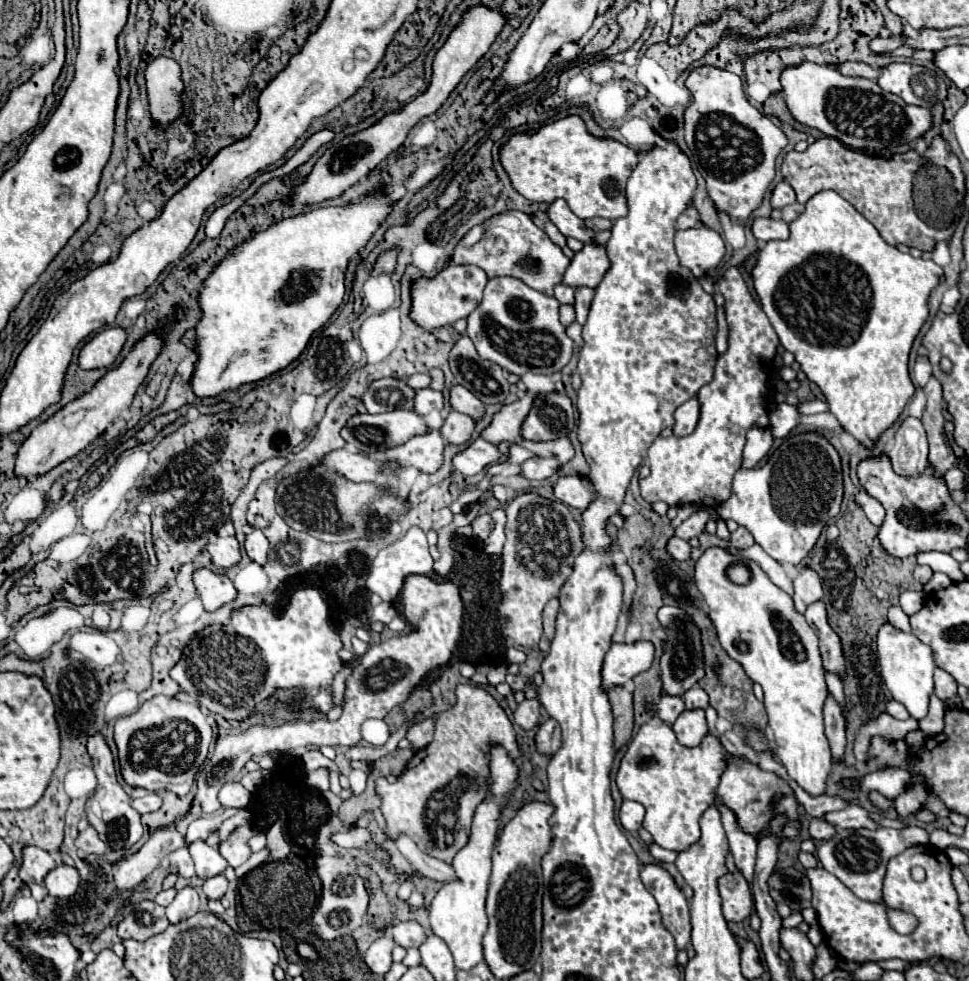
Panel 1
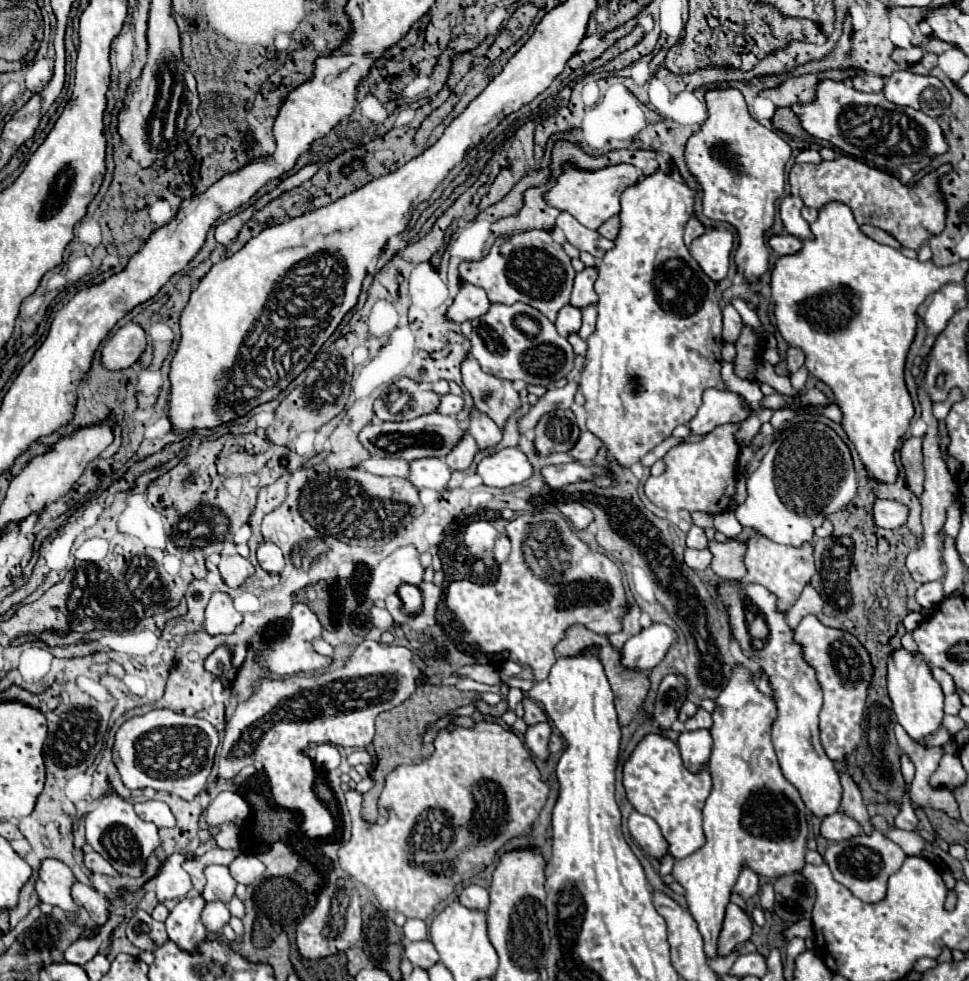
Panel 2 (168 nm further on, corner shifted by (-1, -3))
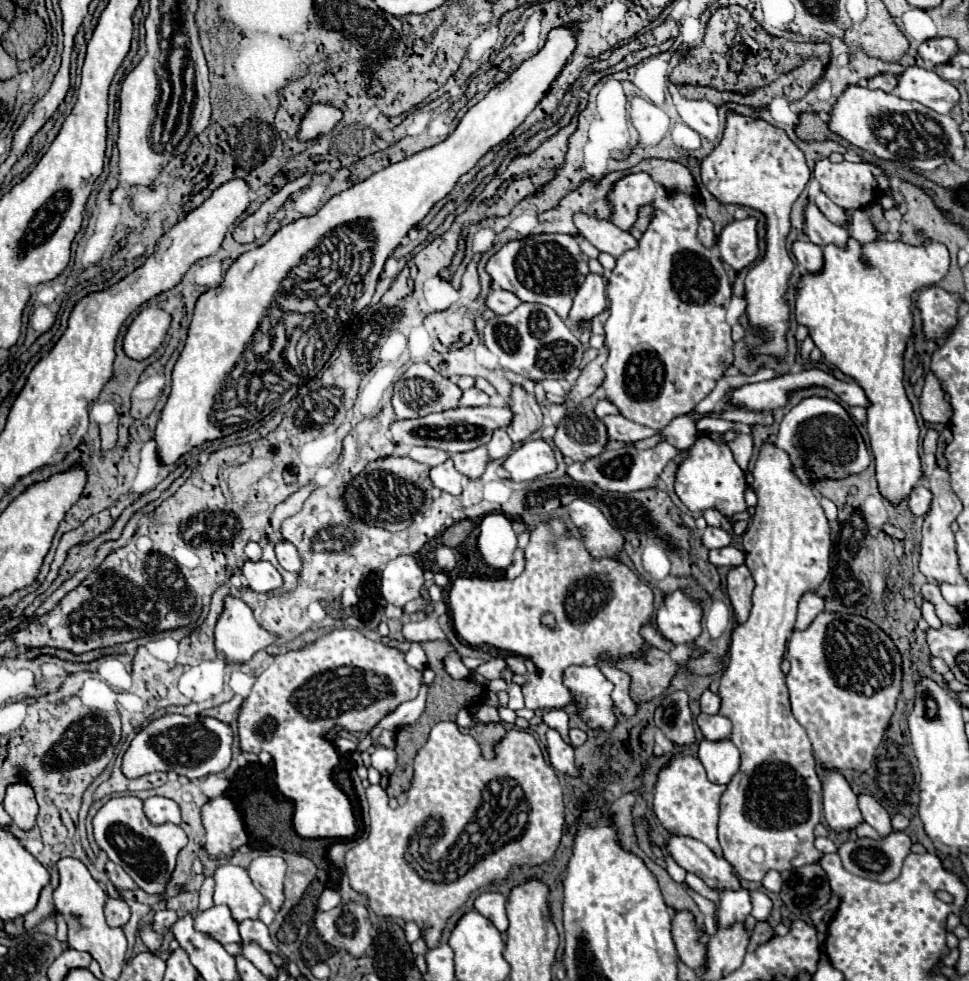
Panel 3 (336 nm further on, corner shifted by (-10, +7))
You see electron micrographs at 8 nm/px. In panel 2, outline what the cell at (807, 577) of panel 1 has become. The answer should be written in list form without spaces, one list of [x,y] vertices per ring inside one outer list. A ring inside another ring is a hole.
[[[807,584],[805,590],[801,592],[801,596],[797,598],[797,602],[791,606],[791,610],[785,616],[789,628],[795,630],[795,626],[801,622],[801,618],[805,618],[809,614],[819,614],[821,608],[823,608],[821,596],[815,592],[815,588],[811,584]]]

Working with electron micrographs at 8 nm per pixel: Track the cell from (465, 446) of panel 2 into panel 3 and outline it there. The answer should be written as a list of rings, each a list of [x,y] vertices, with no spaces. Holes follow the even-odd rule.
[[[474,448],[474,450],[462,452],[462,454],[454,454],[452,460],[454,460],[454,466],[462,474],[466,474],[468,478],[480,478],[484,468],[486,468],[486,462],[488,462],[488,450],[486,448]]]

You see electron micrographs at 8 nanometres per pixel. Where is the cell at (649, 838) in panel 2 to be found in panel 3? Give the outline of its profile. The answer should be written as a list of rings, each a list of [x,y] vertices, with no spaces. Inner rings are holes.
[[[670,834],[666,840],[666,852],[688,872],[698,874],[710,888],[740,888],[740,880],[732,874],[732,866],[716,856],[706,844],[690,838]]]

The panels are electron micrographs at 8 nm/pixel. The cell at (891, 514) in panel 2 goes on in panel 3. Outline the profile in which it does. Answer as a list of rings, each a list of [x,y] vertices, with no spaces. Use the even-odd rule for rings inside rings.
[[[918,484],[916,488],[912,488],[912,492],[908,496],[908,508],[914,516],[924,516],[930,508],[930,500],[932,500],[930,490],[924,484]]]

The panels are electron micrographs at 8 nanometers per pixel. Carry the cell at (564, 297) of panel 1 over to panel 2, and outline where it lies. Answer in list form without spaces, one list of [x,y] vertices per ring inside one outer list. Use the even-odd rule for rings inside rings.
[[[571,304],[565,306],[565,308],[559,312],[559,316],[557,316],[557,320],[555,320],[555,326],[557,326],[557,332],[559,332],[561,336],[565,336],[565,338],[567,338],[569,334],[577,334],[579,328],[581,328],[581,312],[575,310]]]

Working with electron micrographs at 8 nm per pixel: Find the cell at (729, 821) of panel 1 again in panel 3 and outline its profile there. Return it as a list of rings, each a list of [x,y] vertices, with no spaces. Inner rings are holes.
[[[738,888],[738,890],[728,890],[722,892],[720,896],[720,914],[718,914],[718,926],[728,926],[732,922],[744,920],[752,910],[752,900],[750,900],[750,890],[748,888]]]

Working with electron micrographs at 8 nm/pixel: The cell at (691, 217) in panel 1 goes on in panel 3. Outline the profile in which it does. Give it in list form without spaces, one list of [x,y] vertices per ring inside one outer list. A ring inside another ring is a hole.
[[[700,218],[700,224],[698,224],[698,238],[700,238],[700,242],[702,242],[706,248],[712,248],[712,246],[714,246],[716,234],[714,234],[714,230],[712,230],[710,218]]]

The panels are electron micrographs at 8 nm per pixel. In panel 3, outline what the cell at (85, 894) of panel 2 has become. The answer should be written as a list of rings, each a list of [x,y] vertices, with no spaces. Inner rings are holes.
[[[108,898],[104,904],[104,916],[110,926],[124,926],[130,918],[130,908],[122,898]]]

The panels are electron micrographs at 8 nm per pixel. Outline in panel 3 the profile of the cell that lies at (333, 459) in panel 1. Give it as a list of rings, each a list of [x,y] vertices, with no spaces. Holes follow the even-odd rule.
[[[416,446],[416,448],[412,448],[406,456],[408,456],[410,460],[414,460],[414,462],[428,464],[428,466],[438,466],[438,464],[442,464],[444,460],[450,458],[448,452],[442,452],[442,450],[436,450],[436,448],[426,448],[426,446],[424,446],[424,448]]]

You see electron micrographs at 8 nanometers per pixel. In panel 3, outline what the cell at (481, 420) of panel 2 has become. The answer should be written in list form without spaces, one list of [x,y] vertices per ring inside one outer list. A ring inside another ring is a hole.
[[[496,428],[496,432],[492,434],[492,440],[488,442],[488,452],[490,452],[490,458],[504,458],[508,456],[512,450],[512,440],[510,436],[506,434],[504,428]]]

